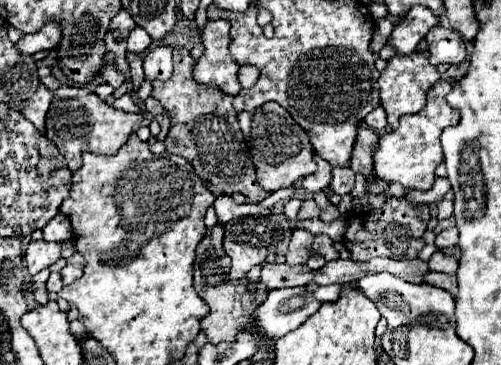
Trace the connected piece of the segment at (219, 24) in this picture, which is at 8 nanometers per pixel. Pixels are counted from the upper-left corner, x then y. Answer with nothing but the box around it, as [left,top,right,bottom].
[193,19,241,95]

